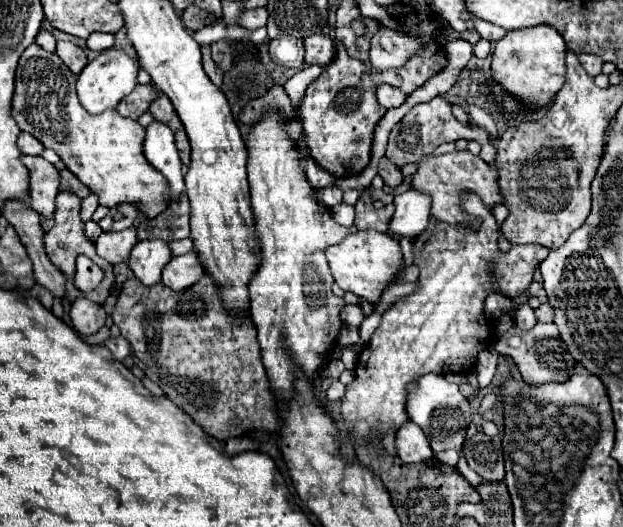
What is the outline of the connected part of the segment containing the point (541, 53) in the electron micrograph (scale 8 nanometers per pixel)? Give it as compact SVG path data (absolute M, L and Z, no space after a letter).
M549 24L511 30L495 44L491 64L493 80L503 84L507 92L515 92L515 96L527 100L527 104L535 104L535 108L547 106L563 86L565 54L567 46L563 36Z

